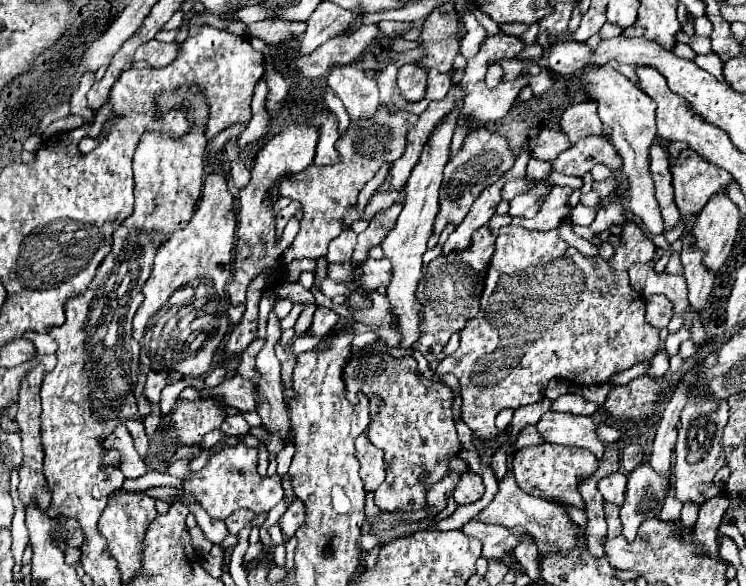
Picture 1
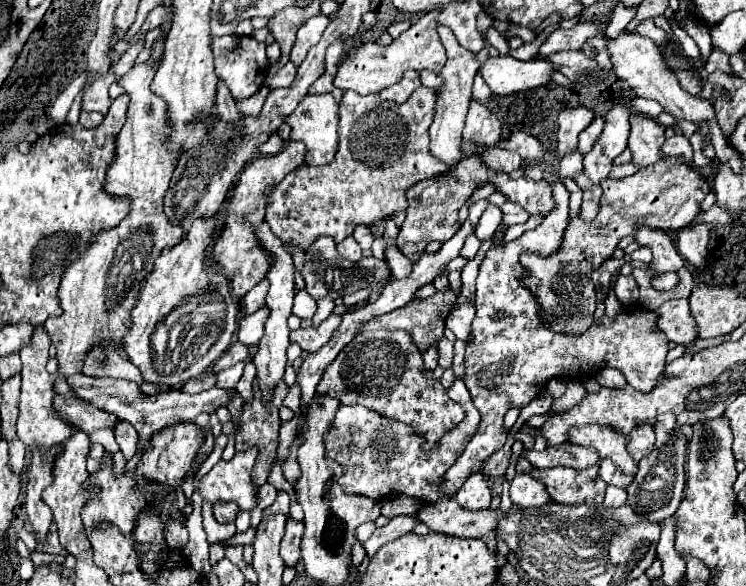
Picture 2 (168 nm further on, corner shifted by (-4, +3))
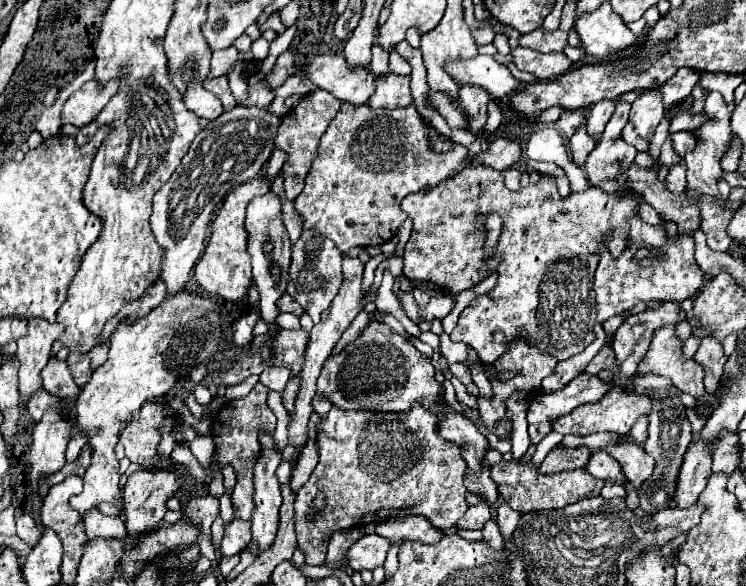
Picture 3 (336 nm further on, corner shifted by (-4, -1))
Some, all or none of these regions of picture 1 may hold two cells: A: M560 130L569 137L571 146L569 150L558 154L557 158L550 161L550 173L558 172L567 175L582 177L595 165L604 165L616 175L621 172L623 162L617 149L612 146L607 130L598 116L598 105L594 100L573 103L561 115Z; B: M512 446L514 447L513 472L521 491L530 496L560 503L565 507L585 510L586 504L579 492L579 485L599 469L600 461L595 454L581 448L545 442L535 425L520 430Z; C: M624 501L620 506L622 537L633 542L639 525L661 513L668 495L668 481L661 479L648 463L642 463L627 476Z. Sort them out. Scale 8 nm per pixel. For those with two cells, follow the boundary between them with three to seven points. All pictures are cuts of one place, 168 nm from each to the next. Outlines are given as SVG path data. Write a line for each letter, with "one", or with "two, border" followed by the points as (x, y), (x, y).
A: two, border (607, 136), (588, 135), (571, 145)
B: two, border (544, 441), (538, 444), (527, 445), (514, 451)
C: one

